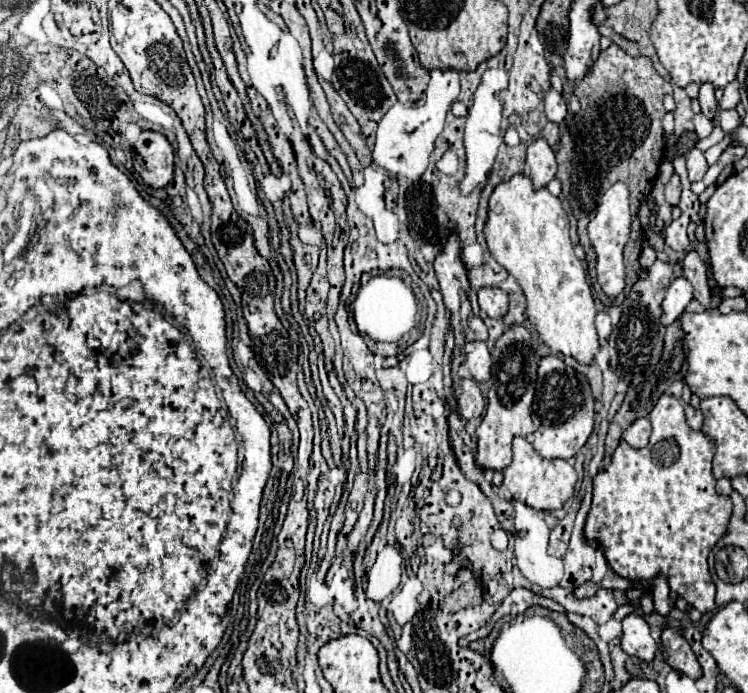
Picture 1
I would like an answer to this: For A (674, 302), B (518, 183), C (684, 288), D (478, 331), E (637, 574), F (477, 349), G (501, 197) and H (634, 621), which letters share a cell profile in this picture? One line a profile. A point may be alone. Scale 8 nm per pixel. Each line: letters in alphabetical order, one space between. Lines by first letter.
A C
B G
D
E
F
H

